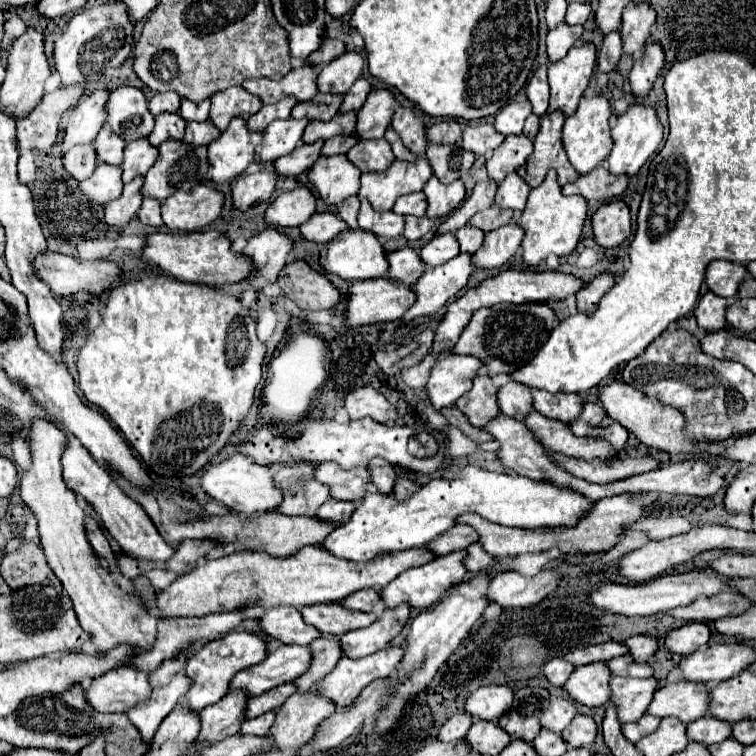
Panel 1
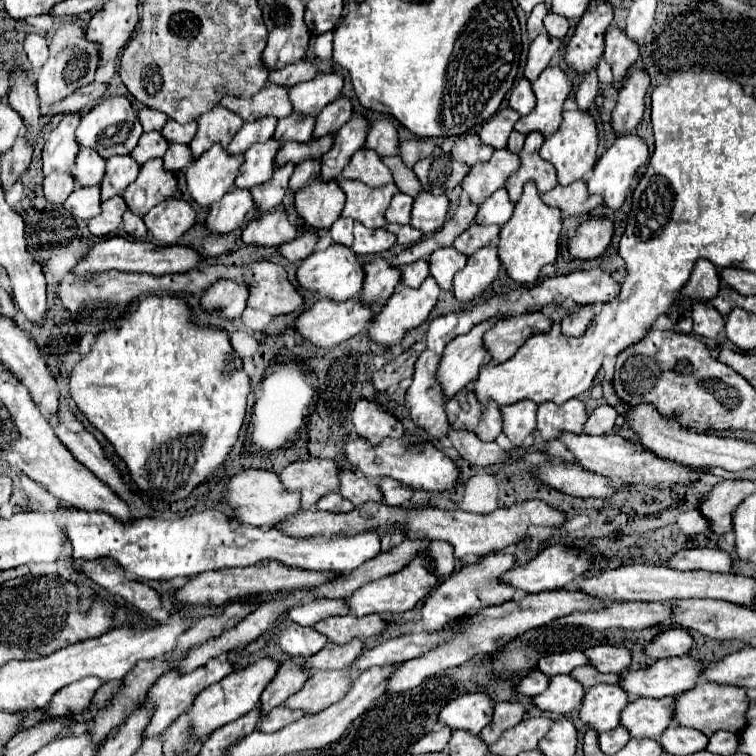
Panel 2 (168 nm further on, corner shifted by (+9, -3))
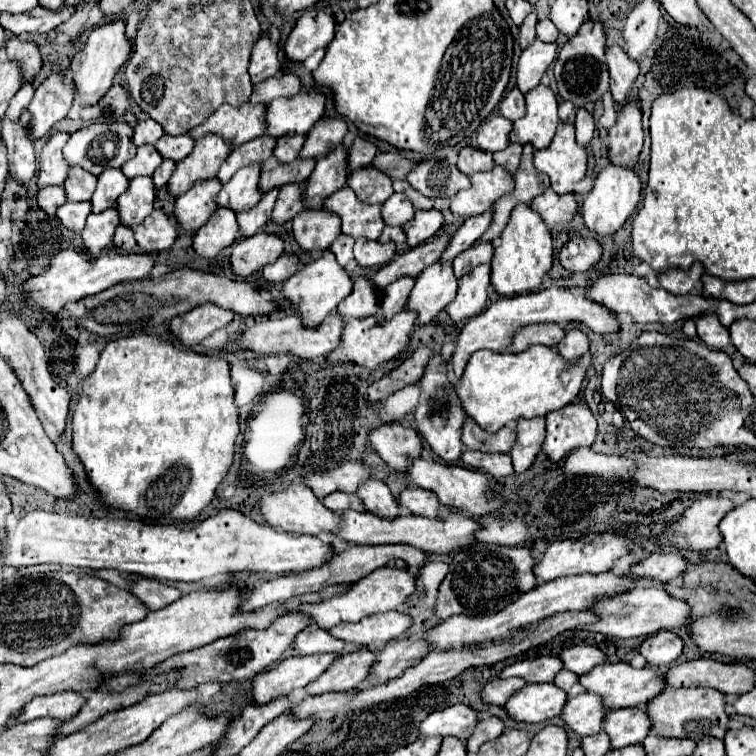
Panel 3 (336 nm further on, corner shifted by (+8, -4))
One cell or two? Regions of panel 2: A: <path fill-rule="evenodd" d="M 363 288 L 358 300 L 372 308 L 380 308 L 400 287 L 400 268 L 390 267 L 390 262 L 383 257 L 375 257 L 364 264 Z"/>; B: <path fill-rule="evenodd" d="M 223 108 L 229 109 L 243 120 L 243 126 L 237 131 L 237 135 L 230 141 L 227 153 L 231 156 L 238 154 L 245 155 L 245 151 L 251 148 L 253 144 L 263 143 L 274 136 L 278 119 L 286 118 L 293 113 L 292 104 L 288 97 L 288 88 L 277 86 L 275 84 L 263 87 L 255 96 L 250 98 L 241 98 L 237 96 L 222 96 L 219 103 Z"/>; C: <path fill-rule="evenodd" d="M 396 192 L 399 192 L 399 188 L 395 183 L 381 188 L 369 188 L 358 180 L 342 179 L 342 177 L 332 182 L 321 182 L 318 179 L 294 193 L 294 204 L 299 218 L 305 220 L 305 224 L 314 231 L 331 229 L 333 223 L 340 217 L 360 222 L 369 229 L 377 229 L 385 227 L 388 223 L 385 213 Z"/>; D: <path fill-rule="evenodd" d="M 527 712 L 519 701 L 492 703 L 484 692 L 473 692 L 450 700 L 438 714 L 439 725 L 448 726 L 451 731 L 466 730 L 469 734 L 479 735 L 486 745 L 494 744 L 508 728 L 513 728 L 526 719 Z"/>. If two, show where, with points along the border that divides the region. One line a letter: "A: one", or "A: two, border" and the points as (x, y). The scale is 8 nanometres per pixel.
A: one
B: two, border (278, 118), (266, 115), (244, 123)
C: two, border (336, 181), (345, 196), (340, 213), (341, 216)
D: two, border (494, 703), (491, 719), (478, 734)

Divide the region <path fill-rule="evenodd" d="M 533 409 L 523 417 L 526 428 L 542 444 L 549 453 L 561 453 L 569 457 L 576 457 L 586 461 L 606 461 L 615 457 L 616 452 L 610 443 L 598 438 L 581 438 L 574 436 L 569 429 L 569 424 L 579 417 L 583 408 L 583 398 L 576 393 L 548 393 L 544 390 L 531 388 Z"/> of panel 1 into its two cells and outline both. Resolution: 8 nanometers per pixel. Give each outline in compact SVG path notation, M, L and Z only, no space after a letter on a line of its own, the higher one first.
M531 388L532 405L543 417L570 424L579 417L583 398L576 393L548 393Z
M534 408L523 417L523 423L549 453L561 453L586 461L606 461L618 453L608 441L574 436L569 424L543 417Z

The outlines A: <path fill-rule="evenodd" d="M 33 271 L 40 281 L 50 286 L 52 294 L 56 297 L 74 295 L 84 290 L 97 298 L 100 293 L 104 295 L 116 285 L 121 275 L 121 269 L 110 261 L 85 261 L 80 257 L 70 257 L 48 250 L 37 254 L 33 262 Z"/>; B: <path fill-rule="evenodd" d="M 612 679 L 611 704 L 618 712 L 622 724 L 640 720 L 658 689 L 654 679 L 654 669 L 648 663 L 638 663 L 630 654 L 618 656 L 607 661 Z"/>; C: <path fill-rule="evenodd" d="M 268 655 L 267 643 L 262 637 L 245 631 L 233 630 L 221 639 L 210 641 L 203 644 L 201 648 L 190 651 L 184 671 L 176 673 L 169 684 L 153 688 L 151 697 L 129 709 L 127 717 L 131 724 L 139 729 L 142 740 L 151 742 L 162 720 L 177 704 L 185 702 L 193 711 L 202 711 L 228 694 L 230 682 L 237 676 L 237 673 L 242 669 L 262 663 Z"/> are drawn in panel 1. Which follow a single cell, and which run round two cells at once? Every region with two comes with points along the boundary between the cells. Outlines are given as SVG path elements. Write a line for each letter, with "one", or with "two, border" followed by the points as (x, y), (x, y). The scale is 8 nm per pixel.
A: one
B: two, border (612, 676), (633, 676), (653, 677)
C: two, border (184, 671), (191, 681), (189, 689), (185, 694), (185, 701)

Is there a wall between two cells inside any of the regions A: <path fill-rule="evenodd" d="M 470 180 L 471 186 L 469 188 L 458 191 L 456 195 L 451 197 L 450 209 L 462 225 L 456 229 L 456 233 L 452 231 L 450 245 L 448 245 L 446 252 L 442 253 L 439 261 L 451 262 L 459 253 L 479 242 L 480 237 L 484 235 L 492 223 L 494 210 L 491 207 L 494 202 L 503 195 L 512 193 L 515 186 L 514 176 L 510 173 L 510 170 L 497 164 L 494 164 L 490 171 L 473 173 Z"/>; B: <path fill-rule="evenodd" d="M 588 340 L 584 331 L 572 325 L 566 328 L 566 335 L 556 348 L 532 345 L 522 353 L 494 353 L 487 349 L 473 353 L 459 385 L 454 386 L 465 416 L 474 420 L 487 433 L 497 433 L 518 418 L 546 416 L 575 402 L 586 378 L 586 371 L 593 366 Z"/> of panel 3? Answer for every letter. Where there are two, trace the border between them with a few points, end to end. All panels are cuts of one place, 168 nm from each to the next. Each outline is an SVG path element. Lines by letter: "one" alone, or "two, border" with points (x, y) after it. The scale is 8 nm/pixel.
A: two, border (490, 208), (475, 215), (459, 219)
B: two, border (556, 348), (569, 361), (574, 361), (587, 352)

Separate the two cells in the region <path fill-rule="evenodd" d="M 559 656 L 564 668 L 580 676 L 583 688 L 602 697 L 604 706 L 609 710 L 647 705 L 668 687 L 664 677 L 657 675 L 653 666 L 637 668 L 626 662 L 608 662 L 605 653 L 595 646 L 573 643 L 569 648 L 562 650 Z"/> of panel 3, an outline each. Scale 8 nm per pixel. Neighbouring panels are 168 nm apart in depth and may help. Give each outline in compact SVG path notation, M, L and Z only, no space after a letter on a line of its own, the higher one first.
M575 644L562 650L559 655L566 670L581 676L590 673L594 667L608 662L608 657L595 646Z
M605 662L594 667L590 673L581 675L580 683L587 692L602 697L604 706L607 706L609 710L637 707L637 705L647 705L668 687L664 677L656 673L655 668L649 665L637 668L626 662Z

